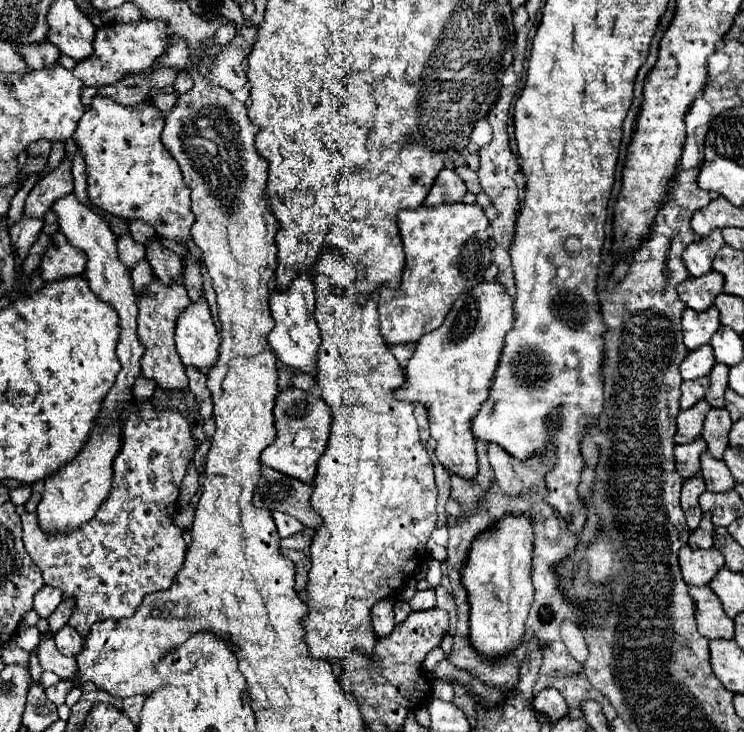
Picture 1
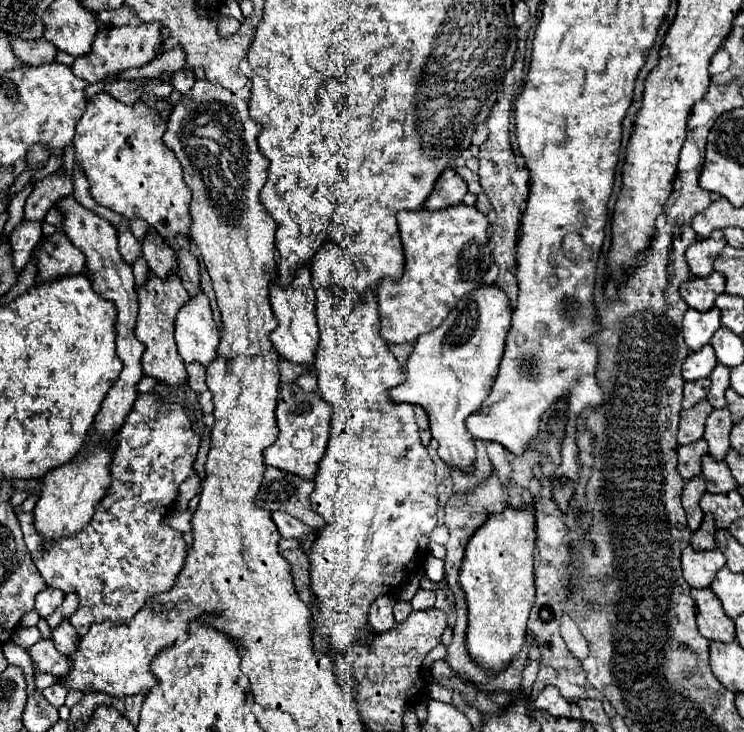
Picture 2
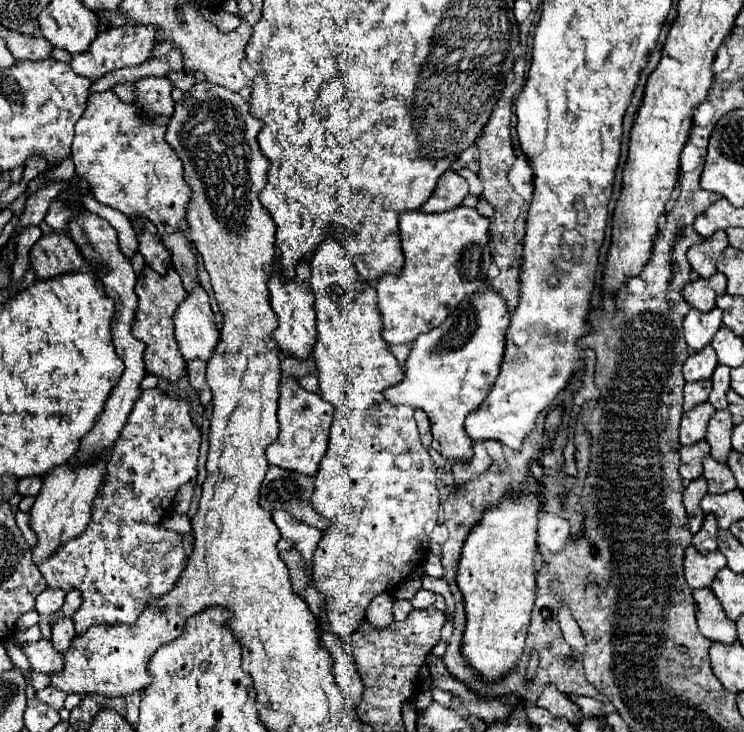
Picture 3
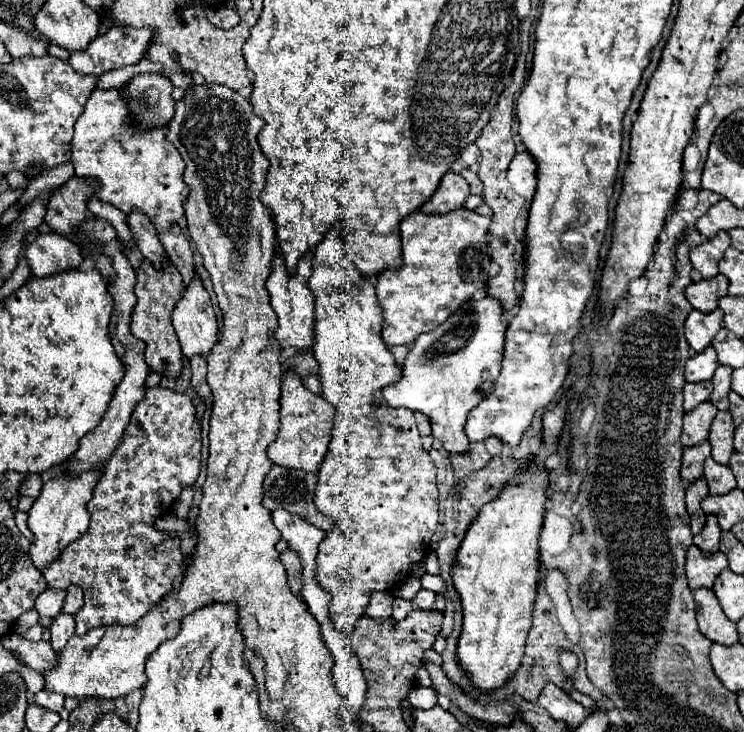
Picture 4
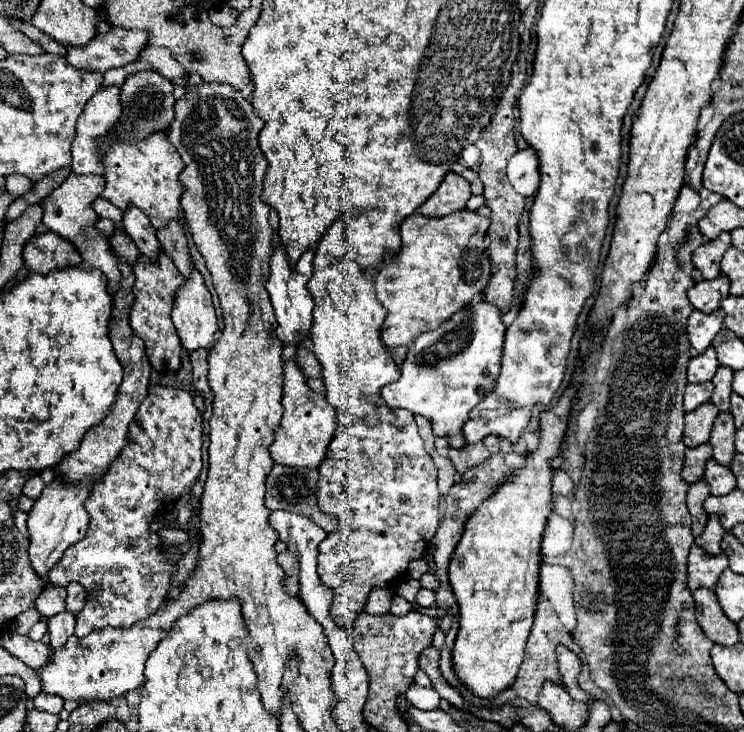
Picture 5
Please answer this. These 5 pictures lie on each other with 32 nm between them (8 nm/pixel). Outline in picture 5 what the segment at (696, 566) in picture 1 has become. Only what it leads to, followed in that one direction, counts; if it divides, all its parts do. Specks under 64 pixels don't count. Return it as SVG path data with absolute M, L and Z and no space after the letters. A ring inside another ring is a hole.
M694 544L688 556L688 588L690 590L696 590L700 586L714 588L718 576L726 568L728 568L728 558L724 554L712 556Z

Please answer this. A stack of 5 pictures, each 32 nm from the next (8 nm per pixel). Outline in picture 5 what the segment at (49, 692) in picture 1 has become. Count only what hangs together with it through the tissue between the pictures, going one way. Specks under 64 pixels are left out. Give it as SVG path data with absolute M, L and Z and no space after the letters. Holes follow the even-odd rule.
M40 692L36 698L34 698L34 706L44 710L44 712L52 712L52 714L60 714L62 712L62 704L64 700L60 700L60 696L52 696L52 694L44 694Z

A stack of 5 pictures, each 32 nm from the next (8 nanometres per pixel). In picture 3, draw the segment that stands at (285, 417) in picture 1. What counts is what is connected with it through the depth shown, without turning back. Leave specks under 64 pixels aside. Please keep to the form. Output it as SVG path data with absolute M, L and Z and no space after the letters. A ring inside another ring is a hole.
M294 378L286 380L280 386L280 400L278 400L278 422L280 434L274 444L266 448L266 460L272 466L302 472L306 476L314 476L322 456L326 454L330 424L332 424L332 404L324 402L320 394L306 392Z

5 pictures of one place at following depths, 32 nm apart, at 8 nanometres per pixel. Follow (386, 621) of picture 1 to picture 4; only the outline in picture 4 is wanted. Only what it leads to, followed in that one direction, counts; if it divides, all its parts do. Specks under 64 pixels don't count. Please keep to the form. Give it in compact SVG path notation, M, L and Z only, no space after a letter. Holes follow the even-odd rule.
M374 592L366 608L366 616L372 620L390 620L392 602L394 602L394 596L390 592Z

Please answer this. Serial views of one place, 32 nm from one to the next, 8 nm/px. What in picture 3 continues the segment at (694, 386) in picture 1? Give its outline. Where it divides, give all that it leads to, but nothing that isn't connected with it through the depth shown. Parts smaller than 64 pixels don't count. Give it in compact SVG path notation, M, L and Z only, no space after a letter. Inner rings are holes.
M698 380L698 382L686 382L684 386L684 410L694 408L700 402L708 400L710 394L710 380Z

